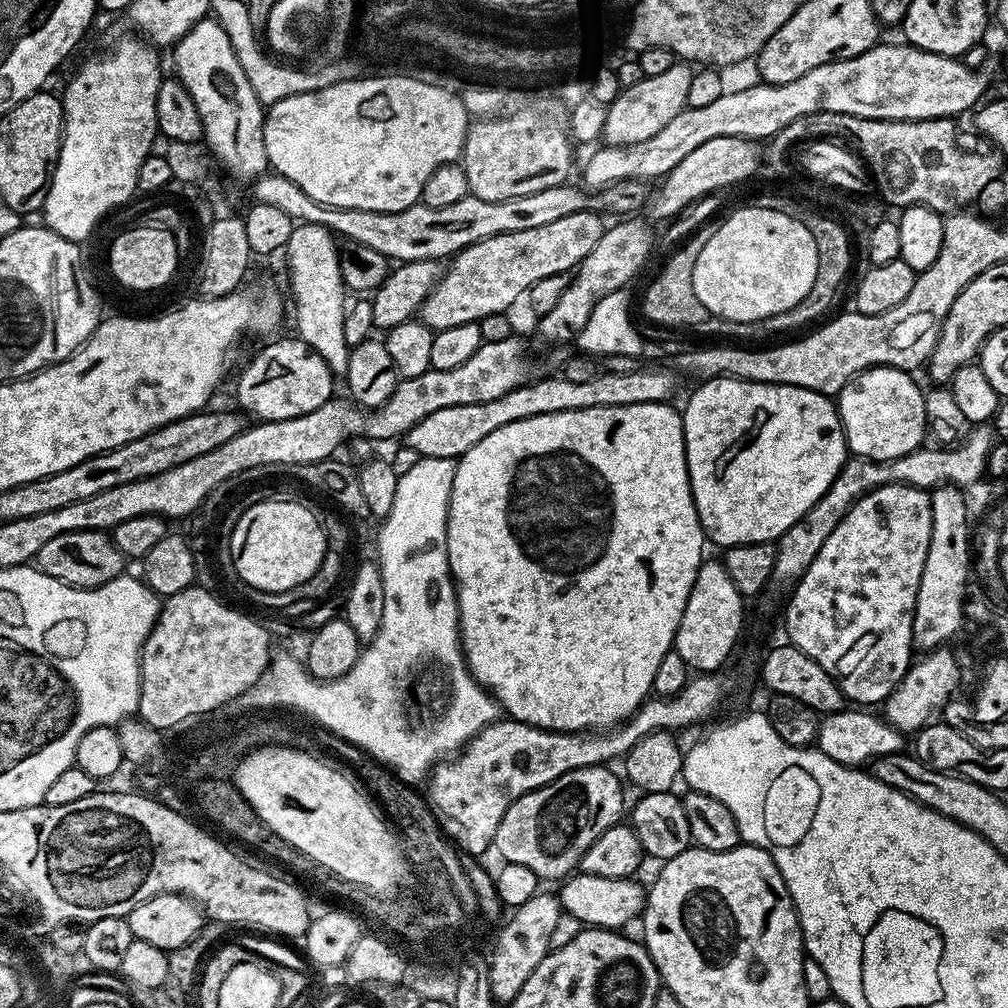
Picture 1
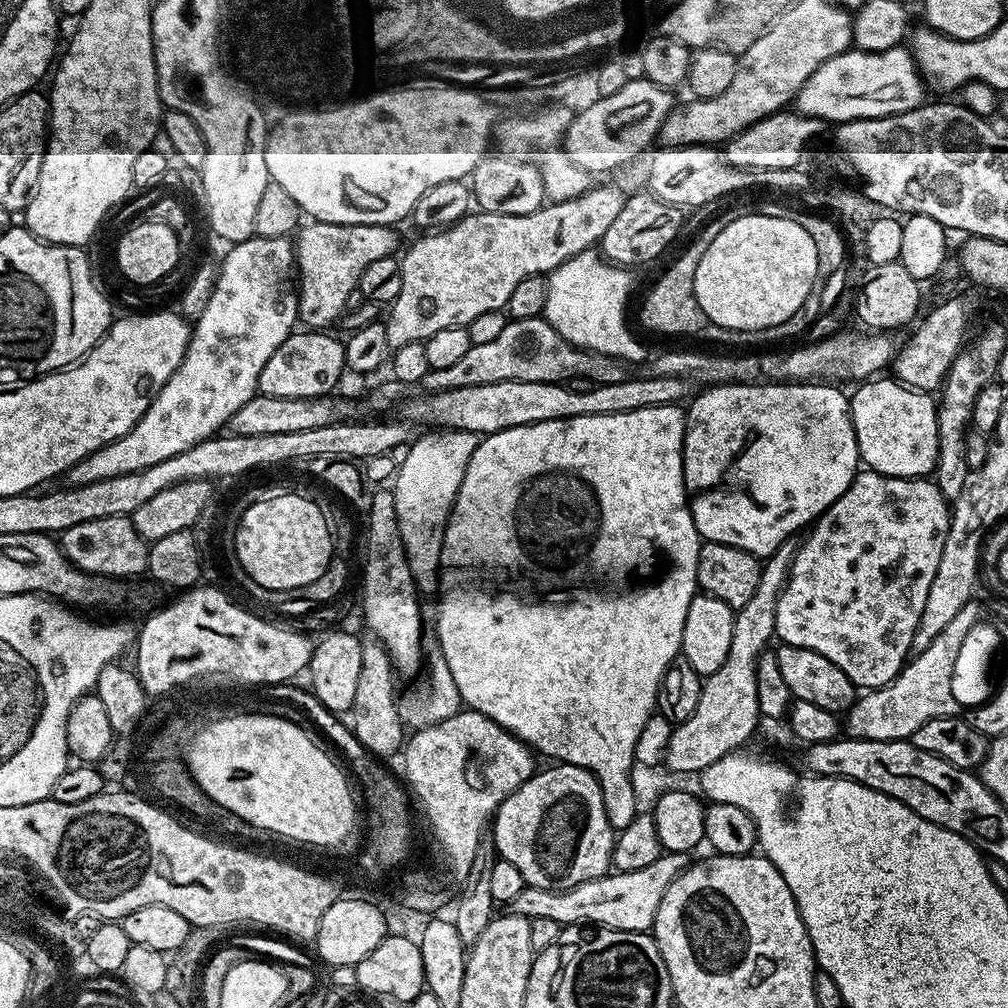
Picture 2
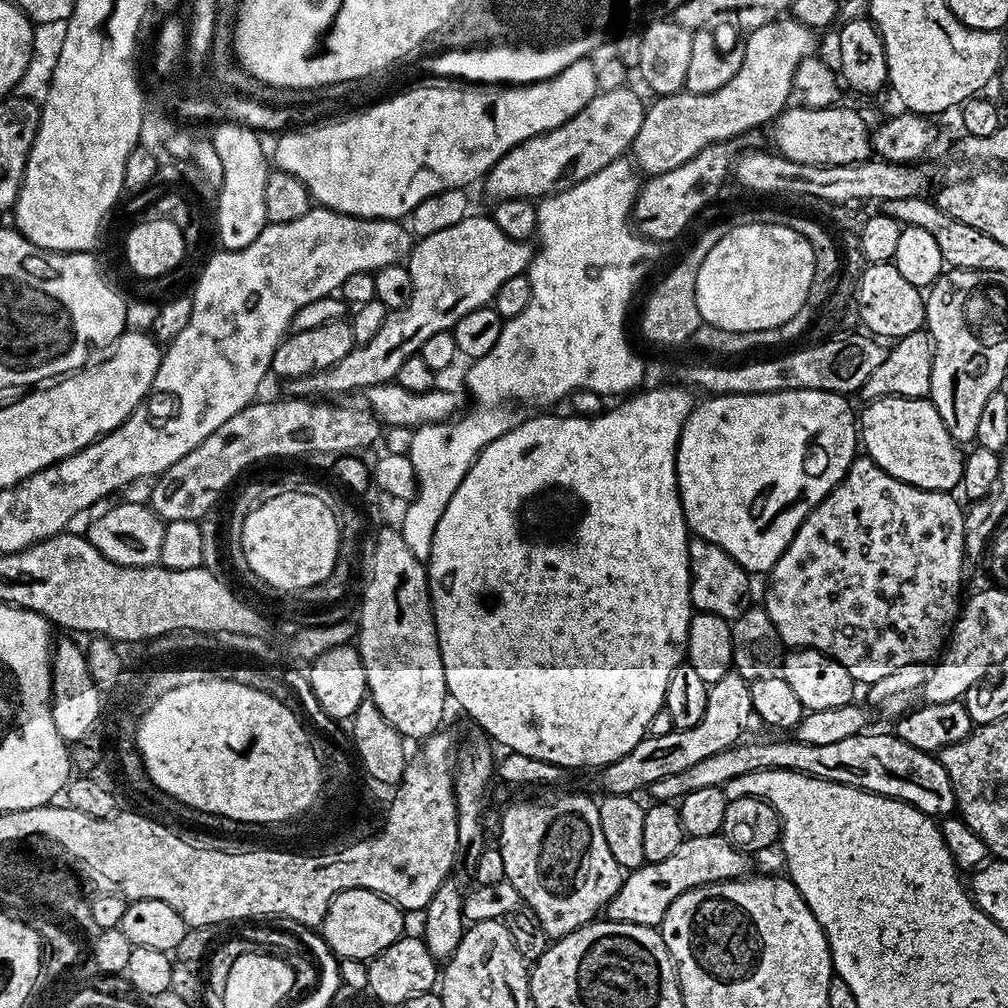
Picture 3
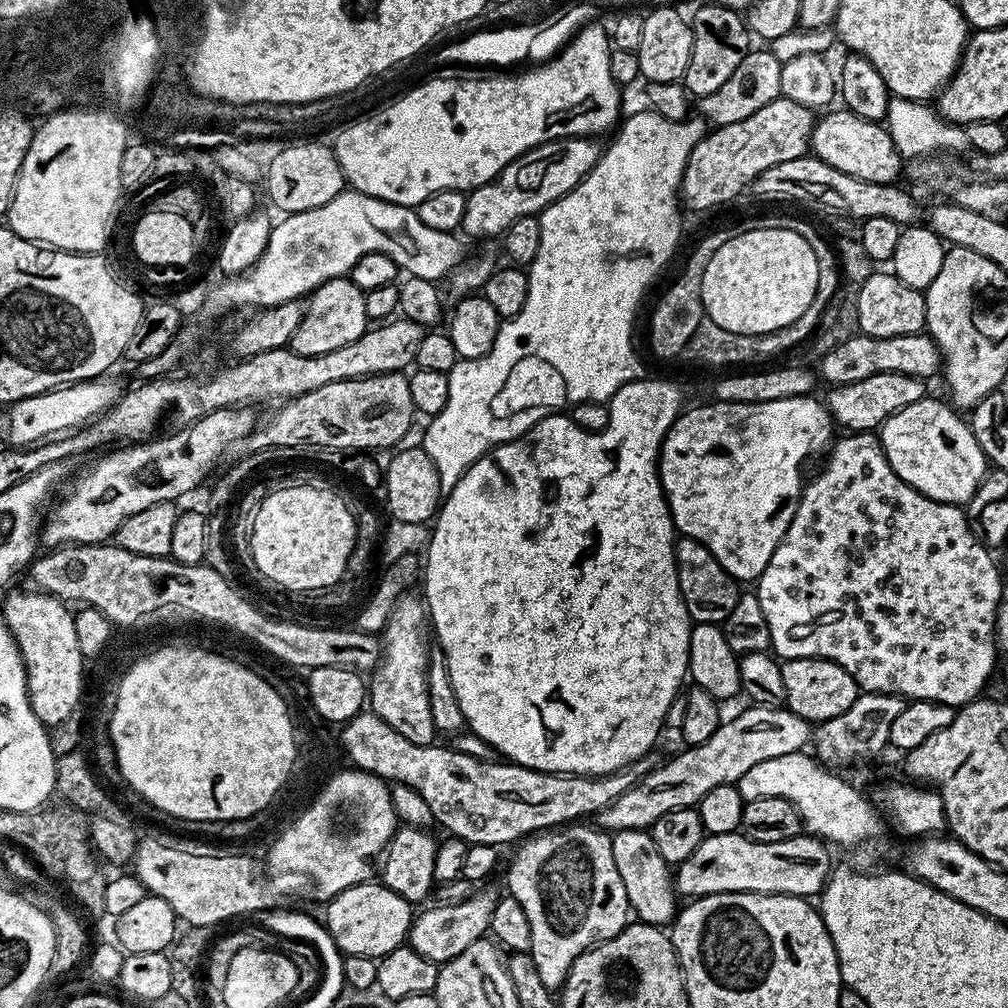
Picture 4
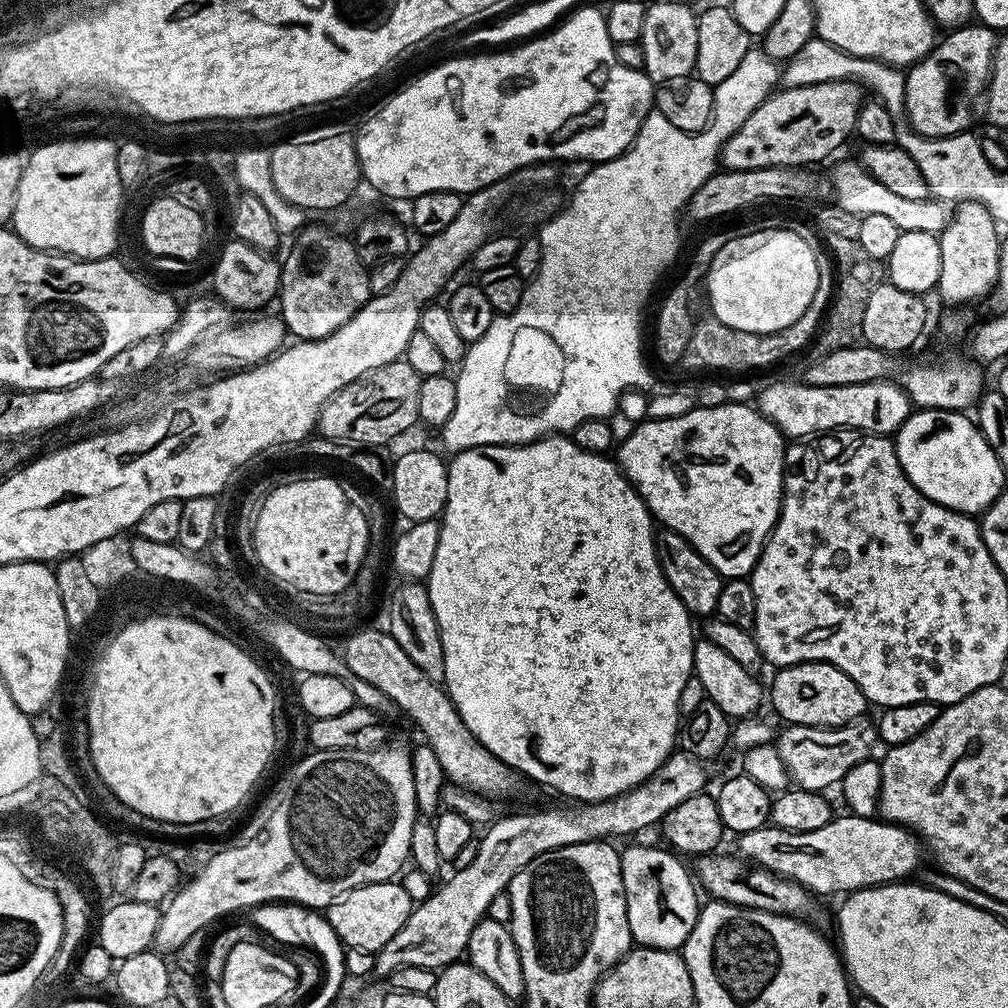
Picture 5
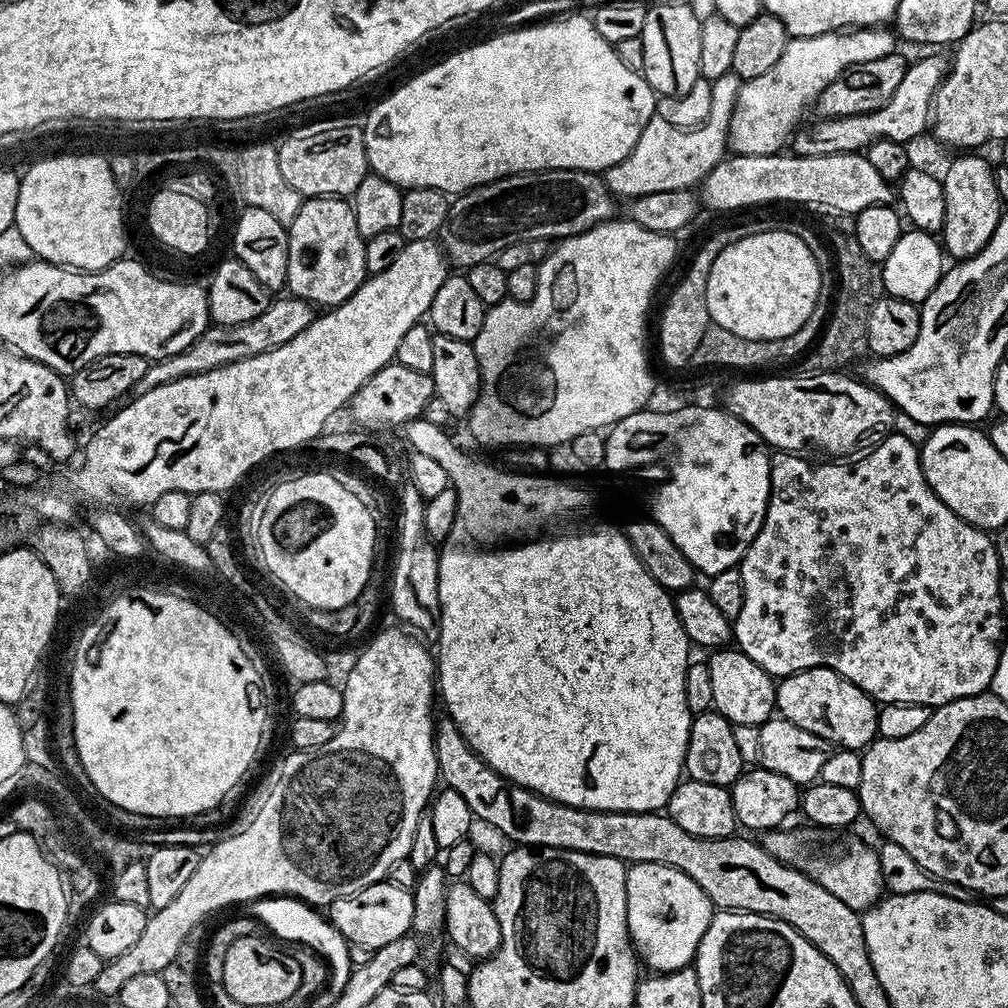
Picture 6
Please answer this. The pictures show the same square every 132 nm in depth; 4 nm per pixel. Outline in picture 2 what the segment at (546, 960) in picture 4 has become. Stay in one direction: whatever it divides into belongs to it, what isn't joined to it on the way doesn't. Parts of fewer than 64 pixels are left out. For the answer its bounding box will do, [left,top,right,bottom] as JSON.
[494,762,614,892]

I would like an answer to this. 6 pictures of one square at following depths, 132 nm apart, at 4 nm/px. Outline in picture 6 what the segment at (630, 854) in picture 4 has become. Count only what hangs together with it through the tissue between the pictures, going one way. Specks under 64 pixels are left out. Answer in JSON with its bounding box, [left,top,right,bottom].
[626,864,714,974]

